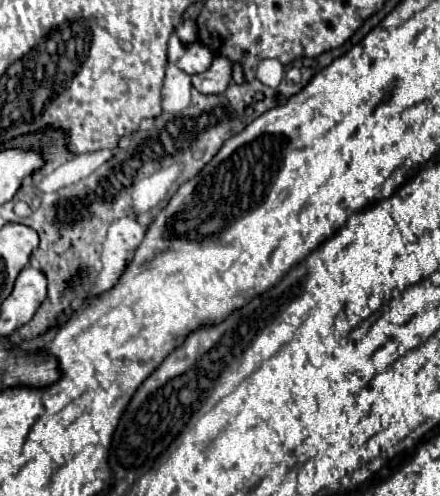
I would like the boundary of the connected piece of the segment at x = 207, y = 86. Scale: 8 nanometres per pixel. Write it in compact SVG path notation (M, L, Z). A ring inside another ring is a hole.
M216 56L212 66L202 72L202 74L194 74L192 78L192 86L202 92L202 94L222 94L232 78L232 62L224 60L222 56Z

